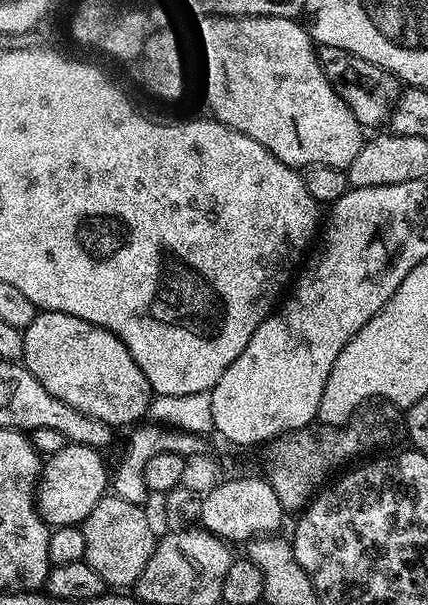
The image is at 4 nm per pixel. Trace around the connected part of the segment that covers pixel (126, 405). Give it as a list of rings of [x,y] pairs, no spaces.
[[[43,310],[32,320],[30,327],[24,332],[24,356],[27,370],[56,400],[64,400],[64,404],[72,404],[80,412],[93,418],[104,420],[112,427],[133,427],[143,421],[142,416],[150,406],[152,391],[144,372],[132,360],[132,354],[123,342],[112,332],[92,325],[88,320],[80,320],[76,316],[68,316],[64,312]]]

